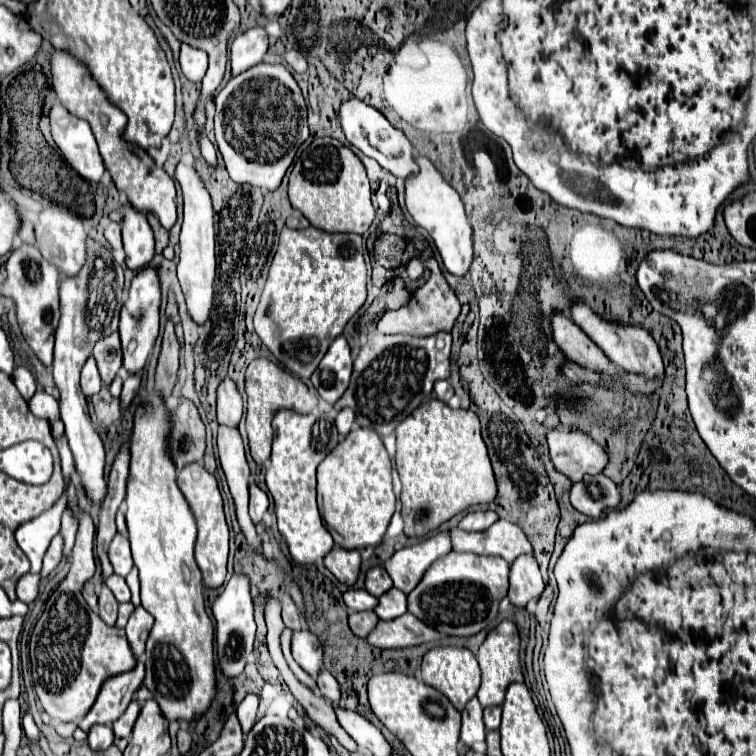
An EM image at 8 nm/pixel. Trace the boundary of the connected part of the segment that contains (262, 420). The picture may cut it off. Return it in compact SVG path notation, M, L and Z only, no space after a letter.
M257 358L249 364L245 374L245 390L247 390L247 436L249 436L249 452L257 464L265 464L271 456L271 440L273 440L273 428L271 420L277 410L295 410L299 414L309 414L317 408L319 398L309 392L309 388L291 372L283 370L275 362L267 358Z

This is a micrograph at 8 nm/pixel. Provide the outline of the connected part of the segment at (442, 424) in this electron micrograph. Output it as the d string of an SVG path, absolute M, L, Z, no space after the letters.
M427 400L419 410L413 410L399 426L397 426L397 472L403 484L403 496L401 496L401 514L405 520L405 534L409 538L419 538L435 528L439 528L443 522L451 520L455 514L463 512L469 506L475 504L489 504L495 500L497 486L495 486L495 474L491 470L491 460L487 454L487 446L481 438L479 430L479 418L471 410L451 410L445 402L439 400Z

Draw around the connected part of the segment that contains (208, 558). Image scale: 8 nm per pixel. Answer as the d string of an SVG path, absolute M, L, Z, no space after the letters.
M201 464L183 466L177 474L177 484L181 492L185 494L195 520L197 520L197 542L195 542L195 560L203 574L203 582L207 588L219 588L225 580L225 568L227 568L227 552L229 552L229 528L223 514L223 498L217 488L217 480L213 474L209 474Z

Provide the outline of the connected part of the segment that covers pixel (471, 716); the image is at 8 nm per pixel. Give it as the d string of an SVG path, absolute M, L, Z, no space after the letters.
M473 698L465 710L463 710L463 726L461 726L461 740L467 746L473 746L475 742L483 742L485 740L485 726L483 726L483 708L479 704L477 698Z

